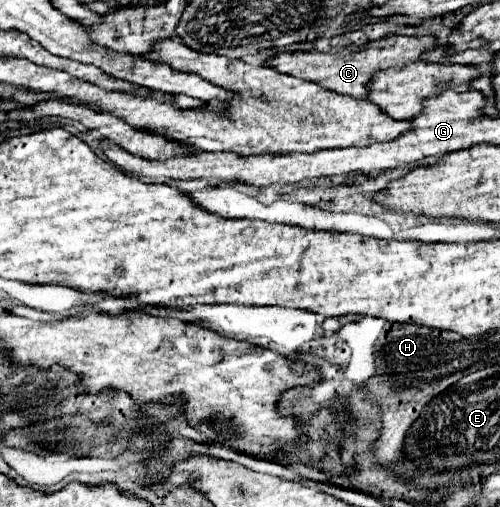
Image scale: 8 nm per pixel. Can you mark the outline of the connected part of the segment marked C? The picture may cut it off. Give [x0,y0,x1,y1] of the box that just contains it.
[267,36,437,98]

